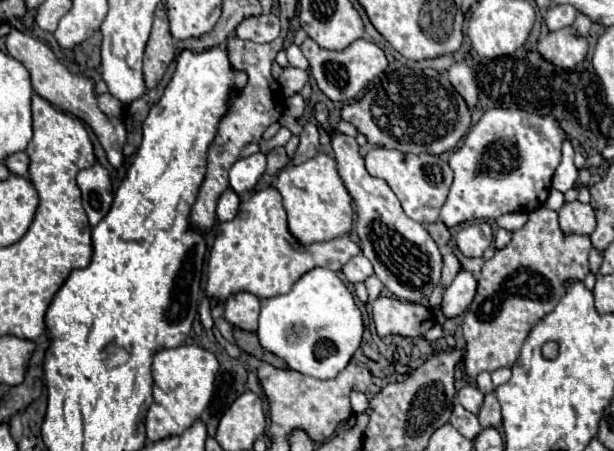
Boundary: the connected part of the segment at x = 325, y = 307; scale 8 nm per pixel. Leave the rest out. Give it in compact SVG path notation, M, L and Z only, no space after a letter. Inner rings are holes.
M314 267L304 273L290 293L262 301L258 323L260 345L302 375L316 379L332 379L338 375L350 363L362 341L362 333L362 313L352 293L334 271L324 267ZM320 345L324 345L324 349L318 349Z

